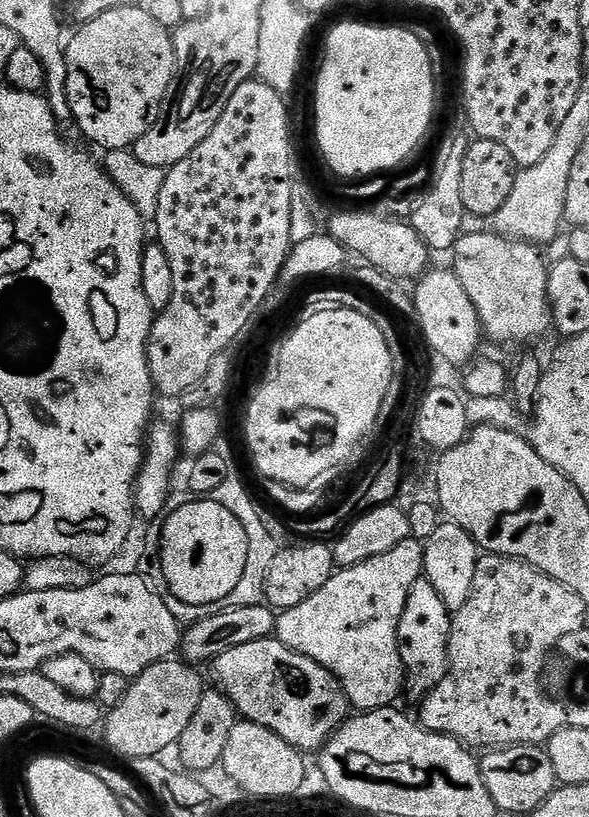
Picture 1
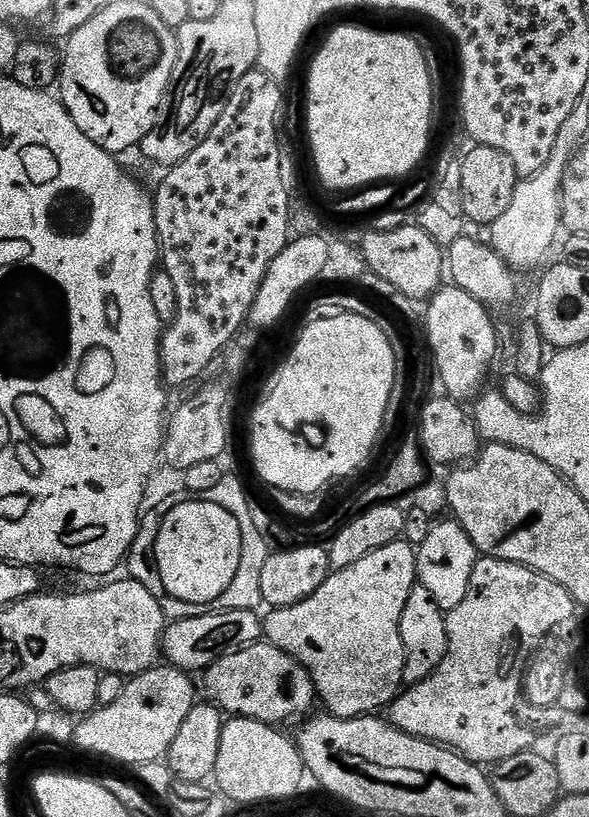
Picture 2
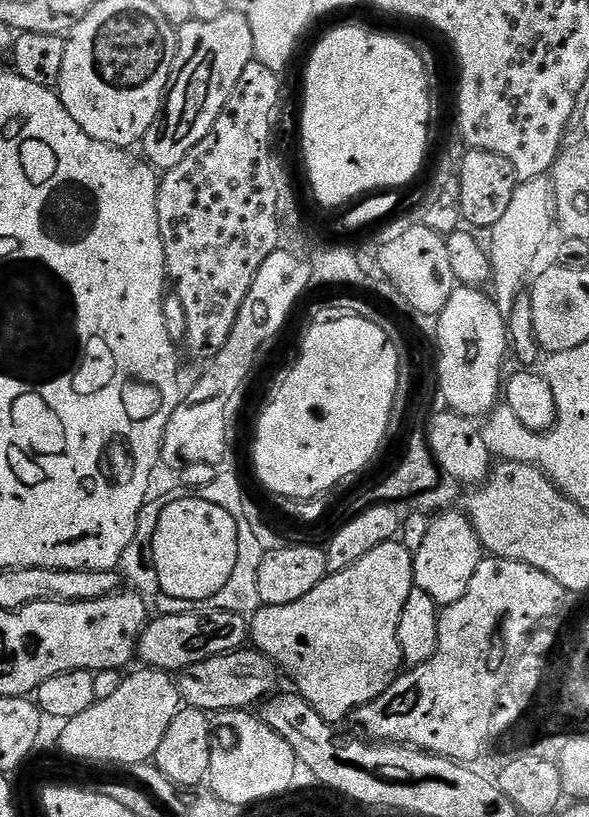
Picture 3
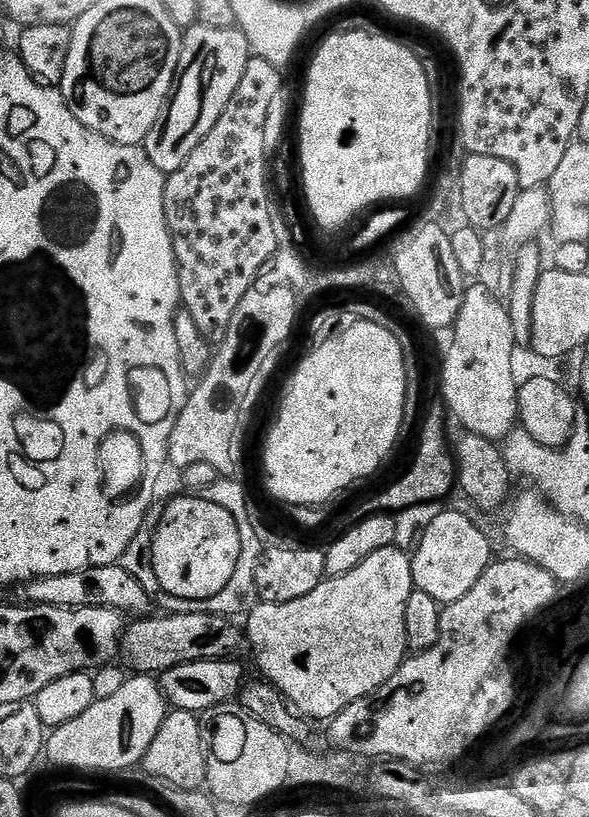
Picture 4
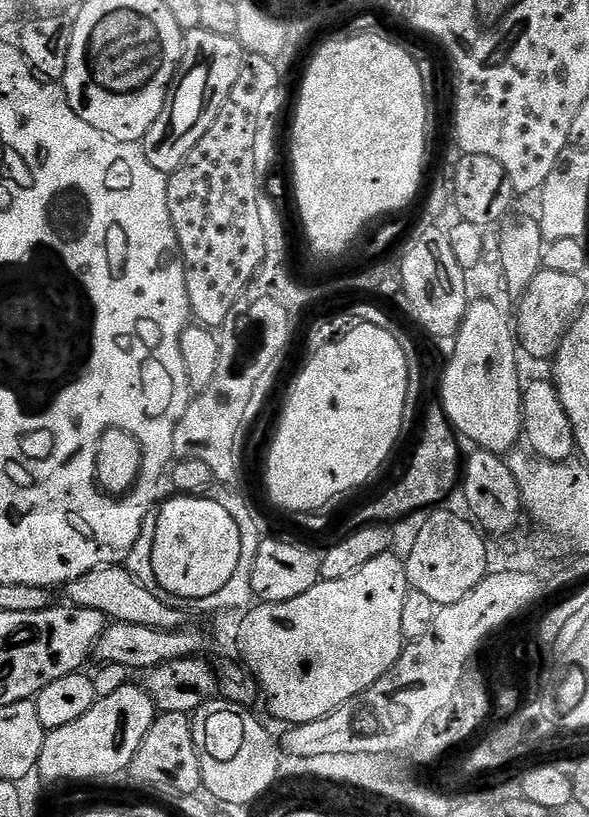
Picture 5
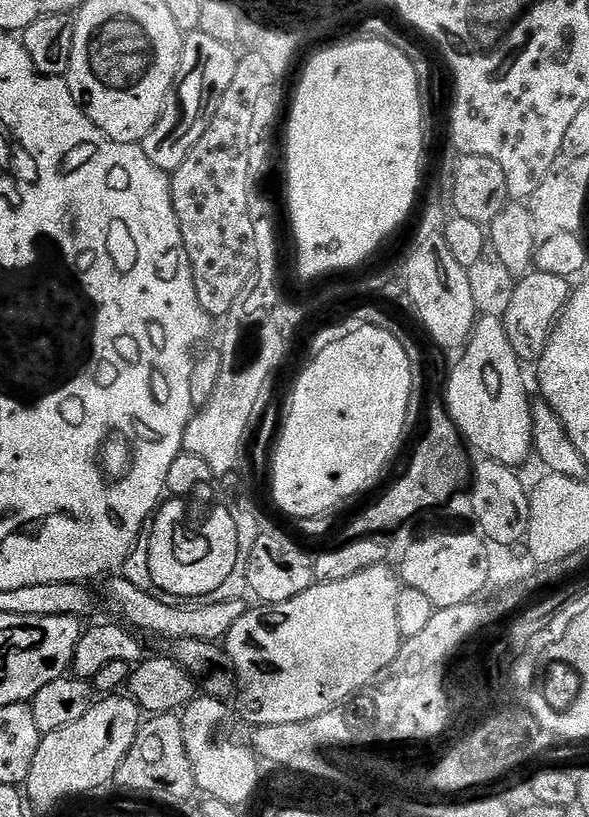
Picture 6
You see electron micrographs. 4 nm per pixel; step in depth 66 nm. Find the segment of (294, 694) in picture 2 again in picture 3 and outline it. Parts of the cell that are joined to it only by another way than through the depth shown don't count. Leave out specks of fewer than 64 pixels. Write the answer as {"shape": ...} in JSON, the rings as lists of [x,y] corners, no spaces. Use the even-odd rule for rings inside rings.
{"shape":[[[255,650],[227,652],[206,662],[198,662],[185,668],[178,676],[181,701],[189,708],[197,708],[209,714],[229,712],[235,708],[251,709],[251,704],[259,705],[277,691],[278,669],[268,657]]]}

